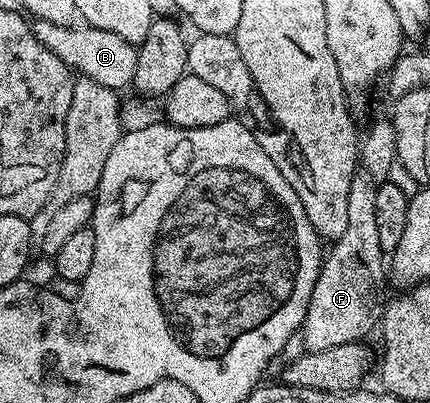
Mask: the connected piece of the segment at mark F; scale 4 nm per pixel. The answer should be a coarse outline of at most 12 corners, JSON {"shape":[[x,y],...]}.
{"shape":[[356,175],[303,320],[308,353],[362,342],[385,273],[376,182]]}

